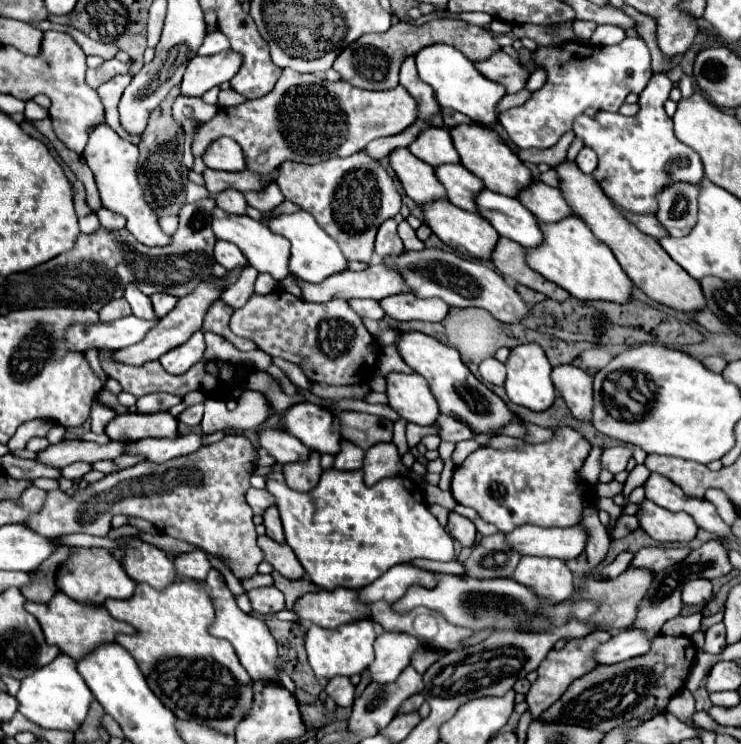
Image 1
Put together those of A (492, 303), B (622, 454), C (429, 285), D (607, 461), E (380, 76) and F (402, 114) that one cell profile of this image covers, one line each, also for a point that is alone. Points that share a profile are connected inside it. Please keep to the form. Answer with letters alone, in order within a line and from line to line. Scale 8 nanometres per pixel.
A C
B D
E
F

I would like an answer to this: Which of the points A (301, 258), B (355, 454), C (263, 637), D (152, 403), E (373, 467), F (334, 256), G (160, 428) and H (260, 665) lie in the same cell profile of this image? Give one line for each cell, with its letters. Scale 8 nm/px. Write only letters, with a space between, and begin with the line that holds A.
A F
B
C H
D
E
G

